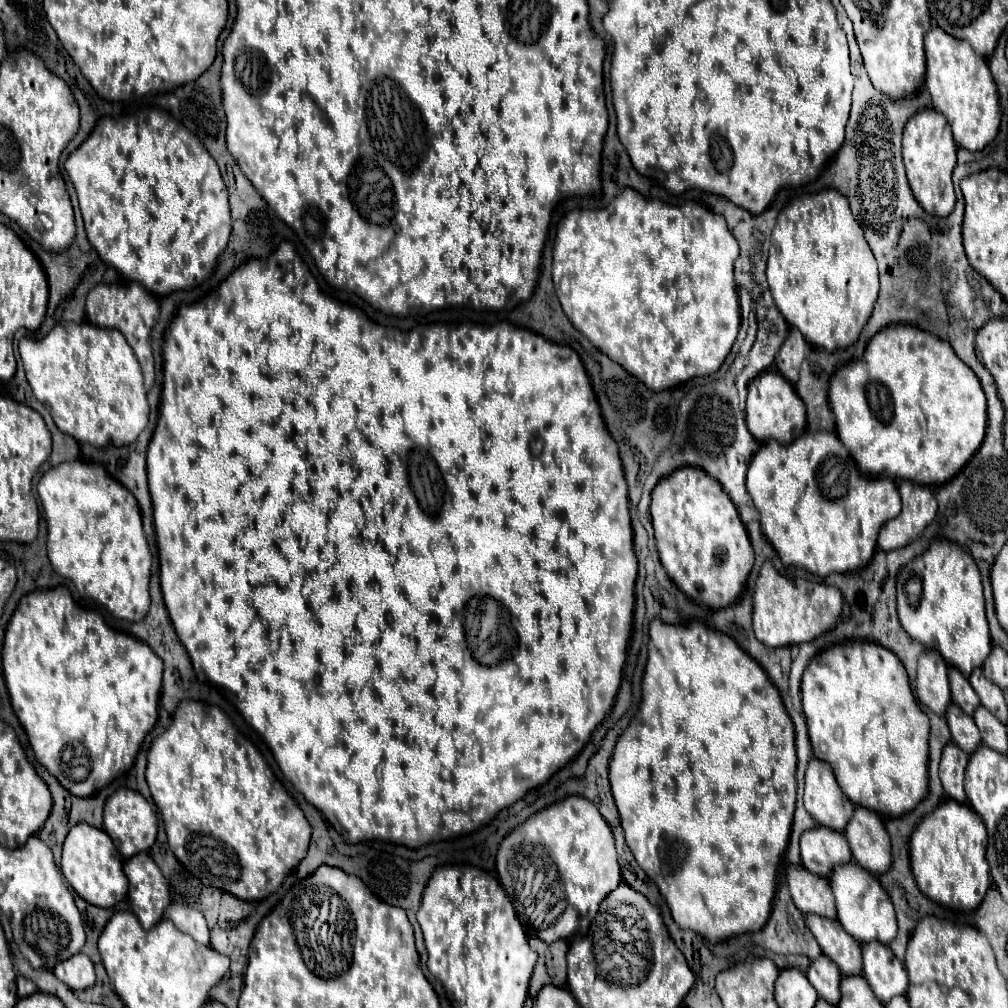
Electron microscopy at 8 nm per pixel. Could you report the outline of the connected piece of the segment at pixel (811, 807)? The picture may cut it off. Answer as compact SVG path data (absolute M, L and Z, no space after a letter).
M812 758L806 768L804 808L820 826L836 832L844 830L854 812L854 804L840 792L832 768L818 758Z

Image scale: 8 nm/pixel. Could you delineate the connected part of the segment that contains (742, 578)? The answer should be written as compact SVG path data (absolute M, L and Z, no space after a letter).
M682 466L658 482L650 504L660 562L670 580L696 604L712 610L732 606L752 570L754 550L736 506L704 470Z

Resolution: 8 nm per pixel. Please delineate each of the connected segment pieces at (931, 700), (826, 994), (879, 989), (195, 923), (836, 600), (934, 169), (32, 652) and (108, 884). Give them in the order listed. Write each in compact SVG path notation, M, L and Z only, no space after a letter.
M926 650L918 662L916 698L922 706L930 708L934 714L944 716L950 700L948 686L948 664L936 650Z
M820 956L820 960L814 960L808 970L808 980L816 988L818 996L828 1000L830 1004L840 1002L840 980L842 974L836 968L836 964L828 956Z
M880 942L862 944L862 958L864 978L872 986L876 998L882 1000L882 1004L888 1004L888 1000L894 996L906 994L910 984L908 972L888 946Z
M170 904L166 910L166 918L170 918L176 924L176 928L190 934L196 942L204 946L210 944L210 930L206 926L204 916L198 910L184 904Z
M770 562L760 570L754 594L754 634L766 646L792 646L818 638L836 628L842 612L842 596L836 586L798 580L792 582L778 574Z
M928 108L908 120L902 140L902 156L910 188L924 212L932 216L948 216L956 206L956 192L952 186L952 172L956 166L956 144L952 140L948 122L940 112Z
M56 586L52 590L36 590L30 592L28 596L24 596L6 628L6 636L4 636L4 648L2 648L2 662L4 662L4 680L10 692L10 700L12 700L12 708L20 720L20 724L24 726L28 740L32 744L32 750L36 754L36 758L46 766L46 770L56 776L60 780L60 784L64 784L64 788L68 788L68 792L72 792L74 796L92 796L94 792L102 790L102 786L106 786L108 782L112 782L116 778L118 772L126 772L132 768L138 750L144 742L144 736L154 728L156 720L158 720L158 698L160 698L160 688L162 688L162 660L154 654L154 650L140 642L138 638L124 634L124 632L116 632L110 626L106 626L104 618L96 612L96 610L84 610L80 608L72 596L70 590L66 586Z
M76 824L76 828L68 832L62 848L60 868L68 884L74 888L74 892L86 902L100 908L110 908L126 896L128 880L124 880L122 864L124 862L118 856L116 846L112 844L110 836L104 830L92 828L90 824Z

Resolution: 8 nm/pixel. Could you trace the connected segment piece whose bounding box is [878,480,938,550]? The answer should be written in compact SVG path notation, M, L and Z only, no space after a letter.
M902 480L898 482L898 490L902 496L902 512L880 530L878 546L882 550L896 550L920 538L936 516L936 498L928 486Z

